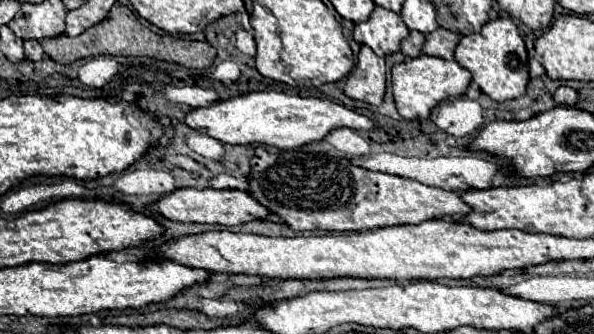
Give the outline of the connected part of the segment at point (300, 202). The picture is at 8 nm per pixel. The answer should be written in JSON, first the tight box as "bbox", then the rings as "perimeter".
{"bbox":[249,147,471,231],"perimeter":[[[265,147],[255,149],[255,157],[251,159],[251,187],[249,193],[263,203],[269,211],[279,215],[291,229],[295,231],[311,231],[311,229],[323,229],[323,231],[369,231],[379,227],[393,227],[393,225],[419,225],[429,219],[439,217],[465,217],[471,213],[469,205],[461,199],[455,191],[445,191],[437,187],[423,185],[413,179],[367,171],[357,165],[351,165],[347,159],[339,157],[327,157],[317,153],[307,153],[301,149],[295,151],[267,151]]]}

